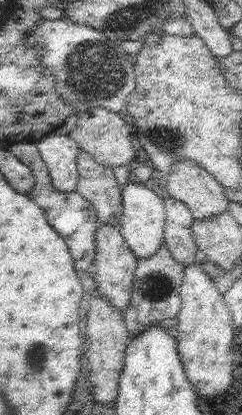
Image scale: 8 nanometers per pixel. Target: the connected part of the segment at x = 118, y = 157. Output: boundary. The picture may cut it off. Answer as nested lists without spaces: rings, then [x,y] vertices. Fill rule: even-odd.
[[[95,107],[78,115],[77,124],[68,135],[77,142],[79,148],[86,150],[99,164],[114,168],[134,165],[137,149],[134,131],[133,124],[125,114],[111,113],[109,109]]]

